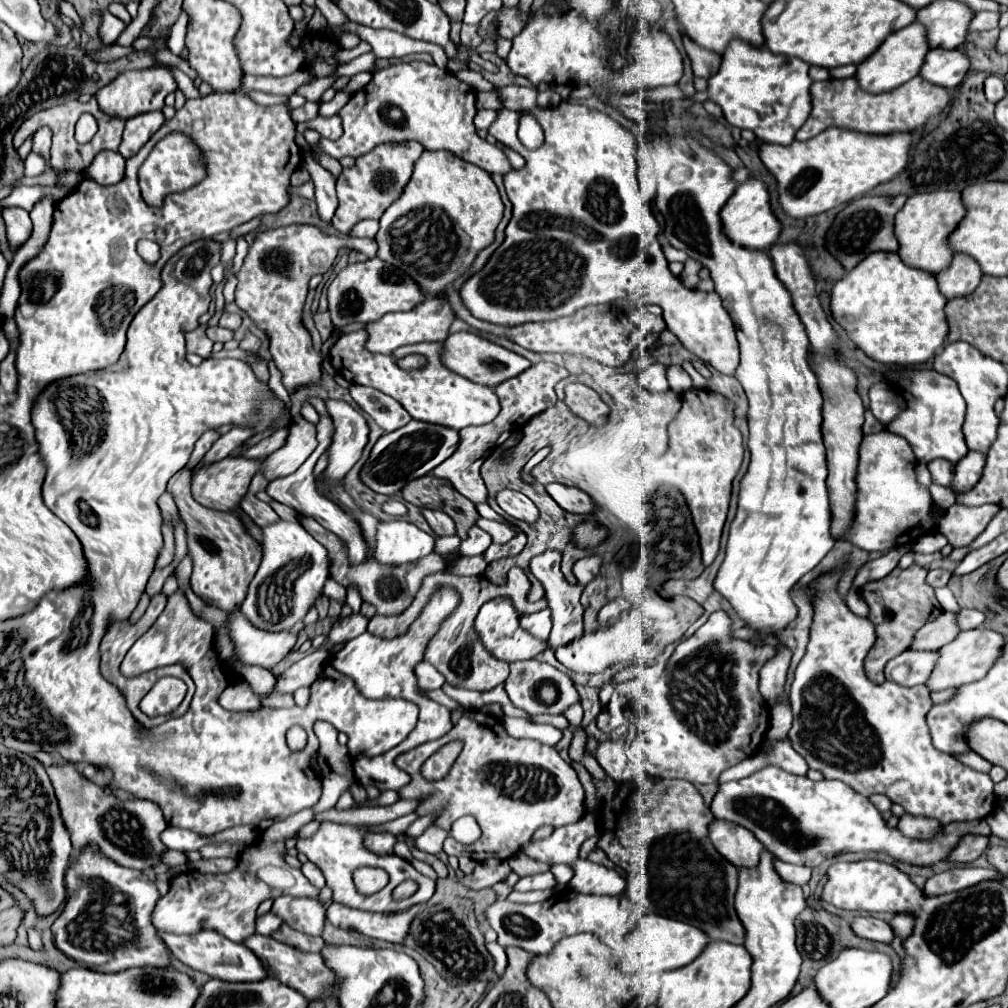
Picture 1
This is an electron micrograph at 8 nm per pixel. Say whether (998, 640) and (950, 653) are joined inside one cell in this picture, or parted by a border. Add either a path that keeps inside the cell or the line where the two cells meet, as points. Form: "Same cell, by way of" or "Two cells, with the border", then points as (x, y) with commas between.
Same cell, by way of (974, 650)

